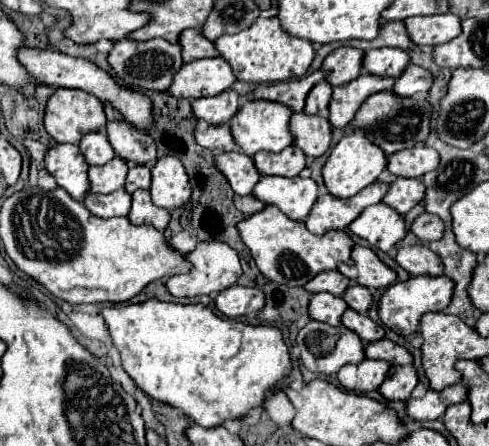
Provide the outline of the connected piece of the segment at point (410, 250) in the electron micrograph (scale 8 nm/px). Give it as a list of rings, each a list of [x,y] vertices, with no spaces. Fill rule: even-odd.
[[[411,245],[411,247],[401,247],[395,255],[395,261],[411,275],[443,275],[443,267],[441,261],[437,259],[437,255],[427,249],[425,245]]]

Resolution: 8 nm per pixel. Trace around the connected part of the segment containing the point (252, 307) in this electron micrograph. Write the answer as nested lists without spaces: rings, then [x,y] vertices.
[[[231,285],[229,289],[217,293],[215,297],[217,311],[221,311],[225,317],[231,317],[231,319],[259,311],[263,303],[265,303],[265,297],[259,289],[239,287],[239,285]]]

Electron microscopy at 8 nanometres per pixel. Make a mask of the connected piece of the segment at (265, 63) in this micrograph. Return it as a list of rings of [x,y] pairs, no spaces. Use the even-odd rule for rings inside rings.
[[[259,17],[249,29],[235,33],[235,35],[221,35],[221,39],[215,41],[215,47],[223,59],[233,69],[233,75],[237,81],[247,81],[247,83],[277,83],[277,81],[287,81],[291,77],[303,77],[305,71],[309,69],[315,49],[309,41],[297,39],[287,35],[277,17],[263,19]]]

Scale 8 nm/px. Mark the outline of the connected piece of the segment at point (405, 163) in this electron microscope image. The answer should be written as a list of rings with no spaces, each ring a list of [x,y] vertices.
[[[411,147],[387,157],[387,171],[395,177],[423,177],[437,169],[439,153],[431,147]]]

